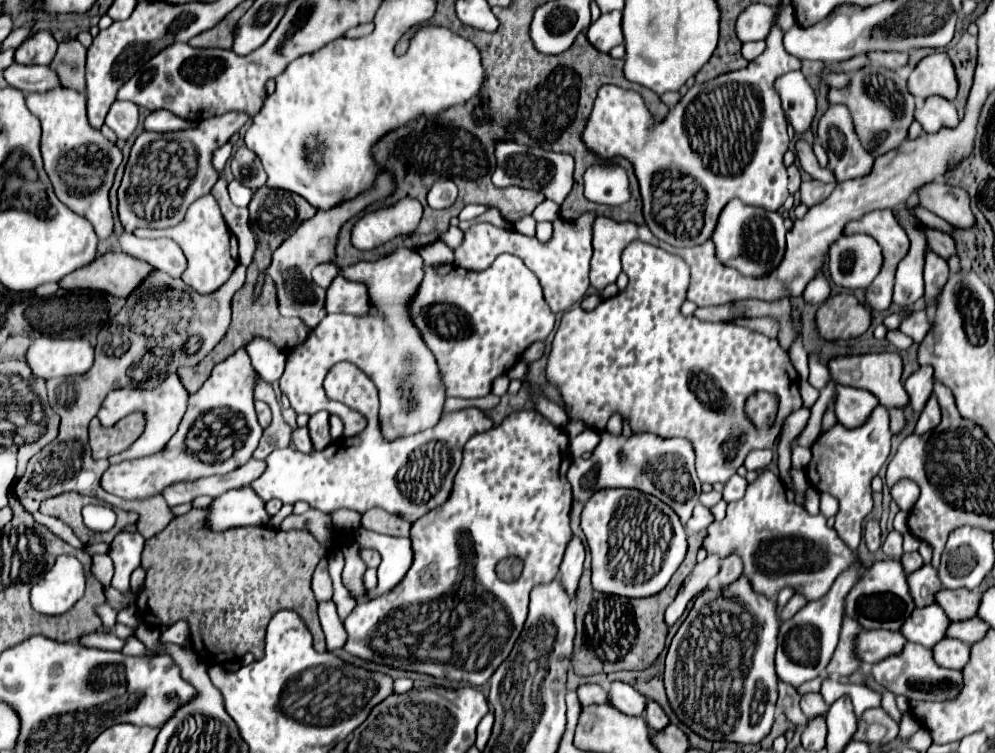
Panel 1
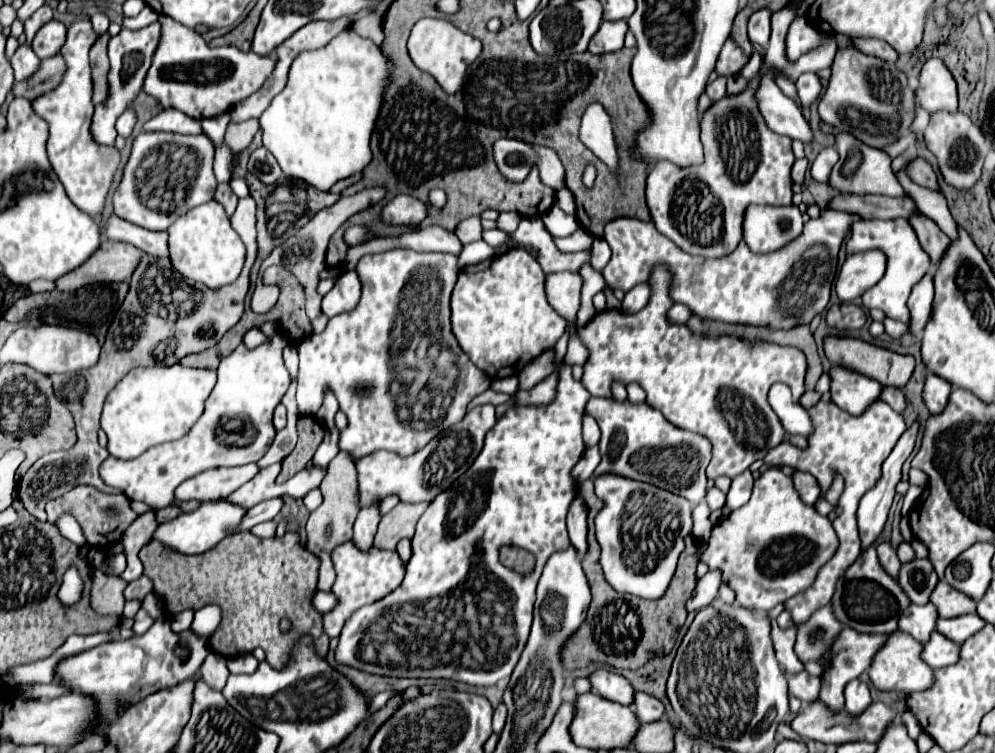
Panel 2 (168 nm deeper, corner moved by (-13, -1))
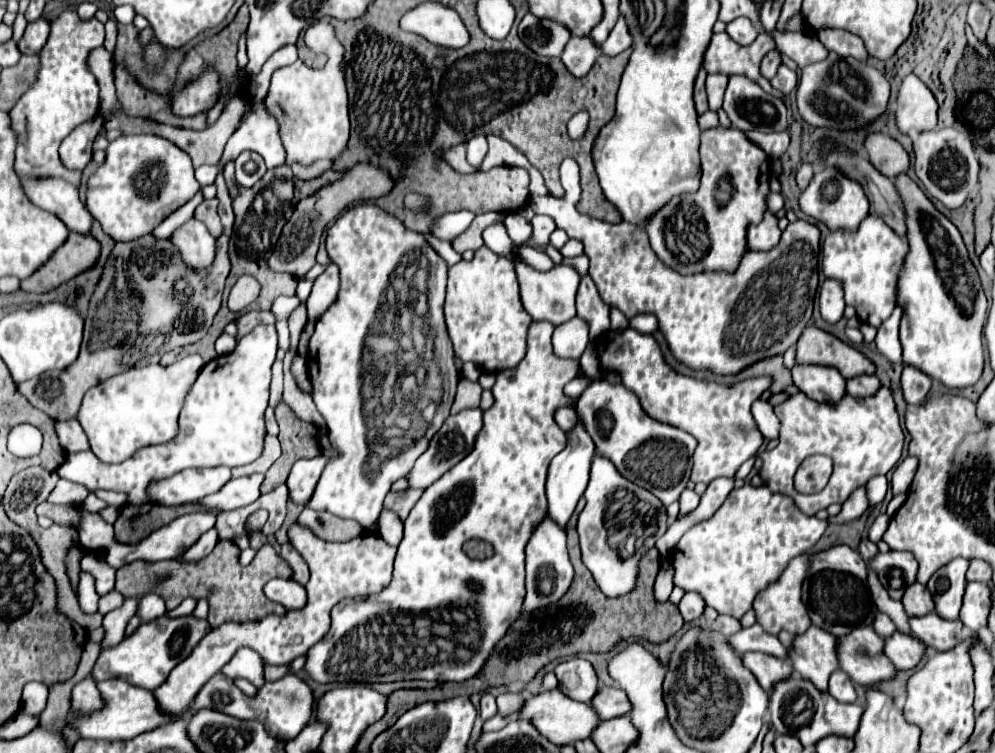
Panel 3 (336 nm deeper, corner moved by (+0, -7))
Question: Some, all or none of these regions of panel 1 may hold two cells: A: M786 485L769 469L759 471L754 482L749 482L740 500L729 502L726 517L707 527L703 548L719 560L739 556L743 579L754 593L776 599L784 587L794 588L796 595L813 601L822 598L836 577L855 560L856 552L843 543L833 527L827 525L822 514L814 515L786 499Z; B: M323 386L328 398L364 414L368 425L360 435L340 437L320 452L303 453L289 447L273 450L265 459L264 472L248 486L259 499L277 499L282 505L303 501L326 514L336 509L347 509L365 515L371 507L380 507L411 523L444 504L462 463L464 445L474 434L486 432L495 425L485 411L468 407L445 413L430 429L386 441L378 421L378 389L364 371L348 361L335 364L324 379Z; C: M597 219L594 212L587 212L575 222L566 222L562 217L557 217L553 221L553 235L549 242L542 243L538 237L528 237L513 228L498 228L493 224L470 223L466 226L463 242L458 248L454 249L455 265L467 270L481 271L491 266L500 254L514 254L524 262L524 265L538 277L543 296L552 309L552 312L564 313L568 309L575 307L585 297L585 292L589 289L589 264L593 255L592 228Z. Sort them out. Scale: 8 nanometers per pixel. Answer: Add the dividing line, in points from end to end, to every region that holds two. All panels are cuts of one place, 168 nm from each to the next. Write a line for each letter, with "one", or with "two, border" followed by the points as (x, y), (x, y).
A: one
B: one
C: one

